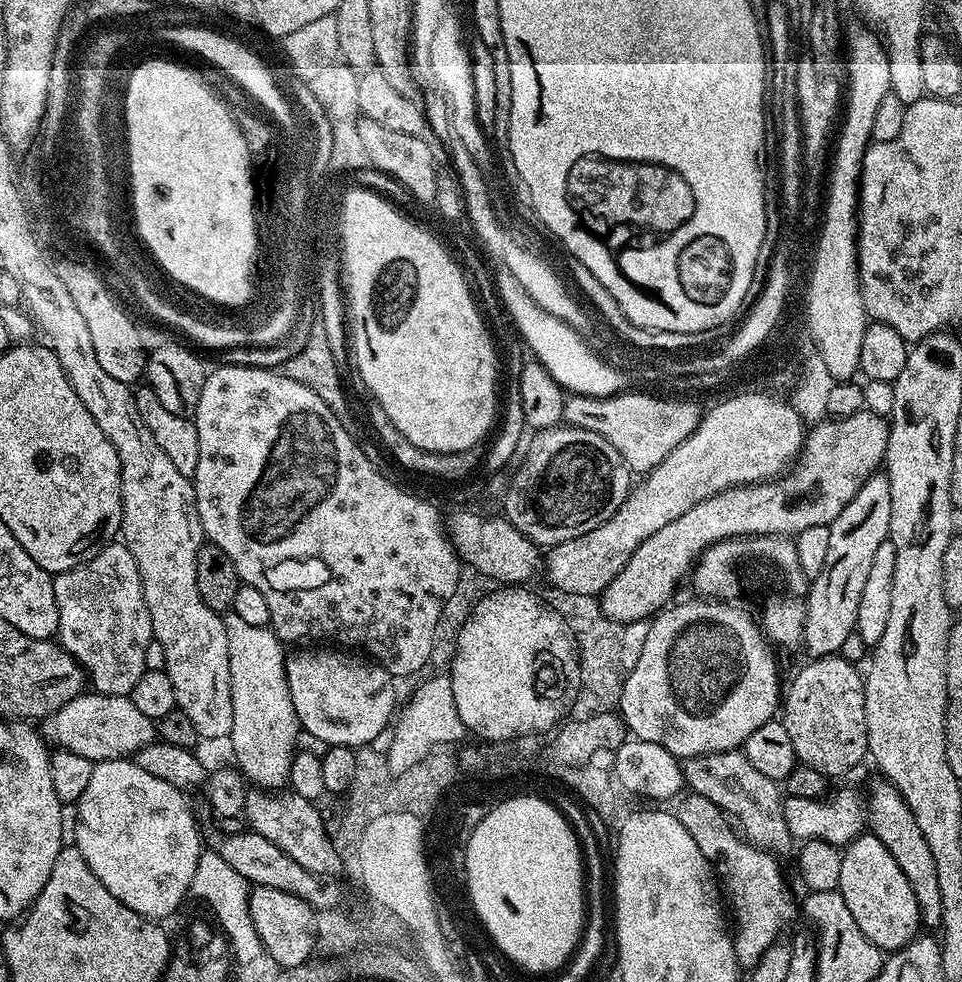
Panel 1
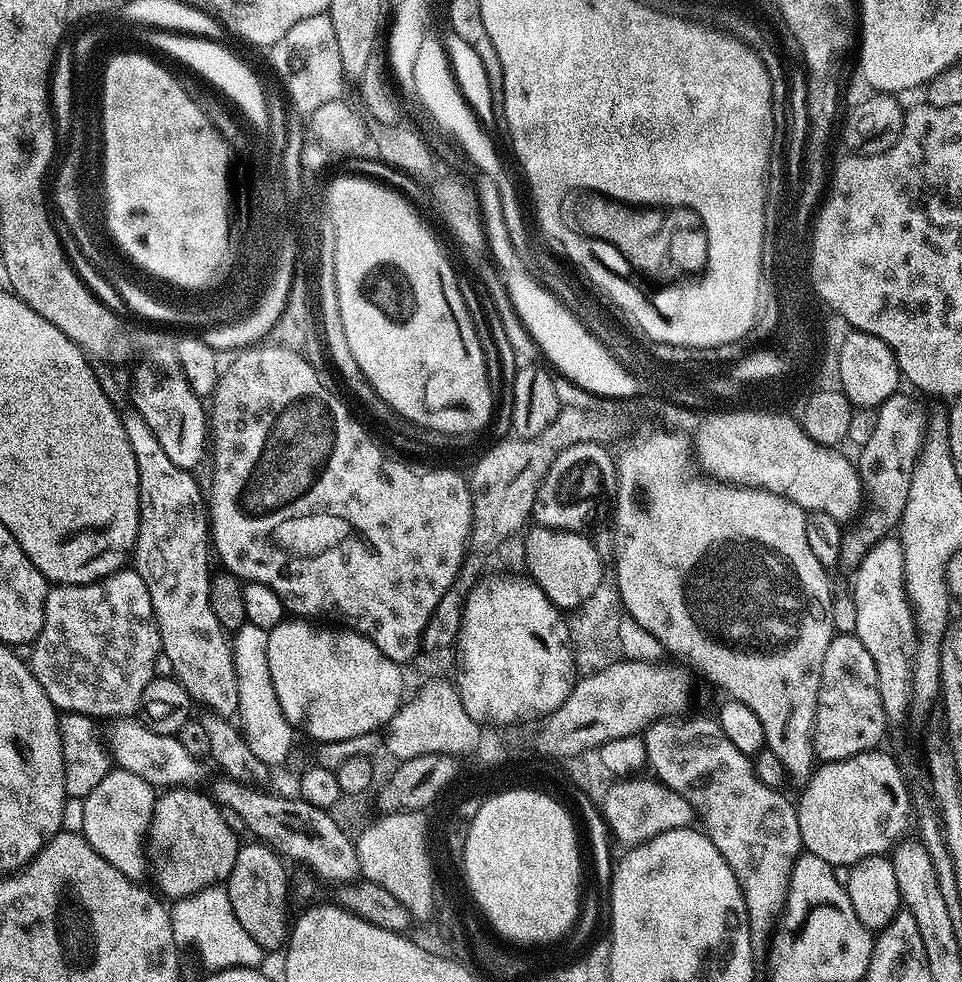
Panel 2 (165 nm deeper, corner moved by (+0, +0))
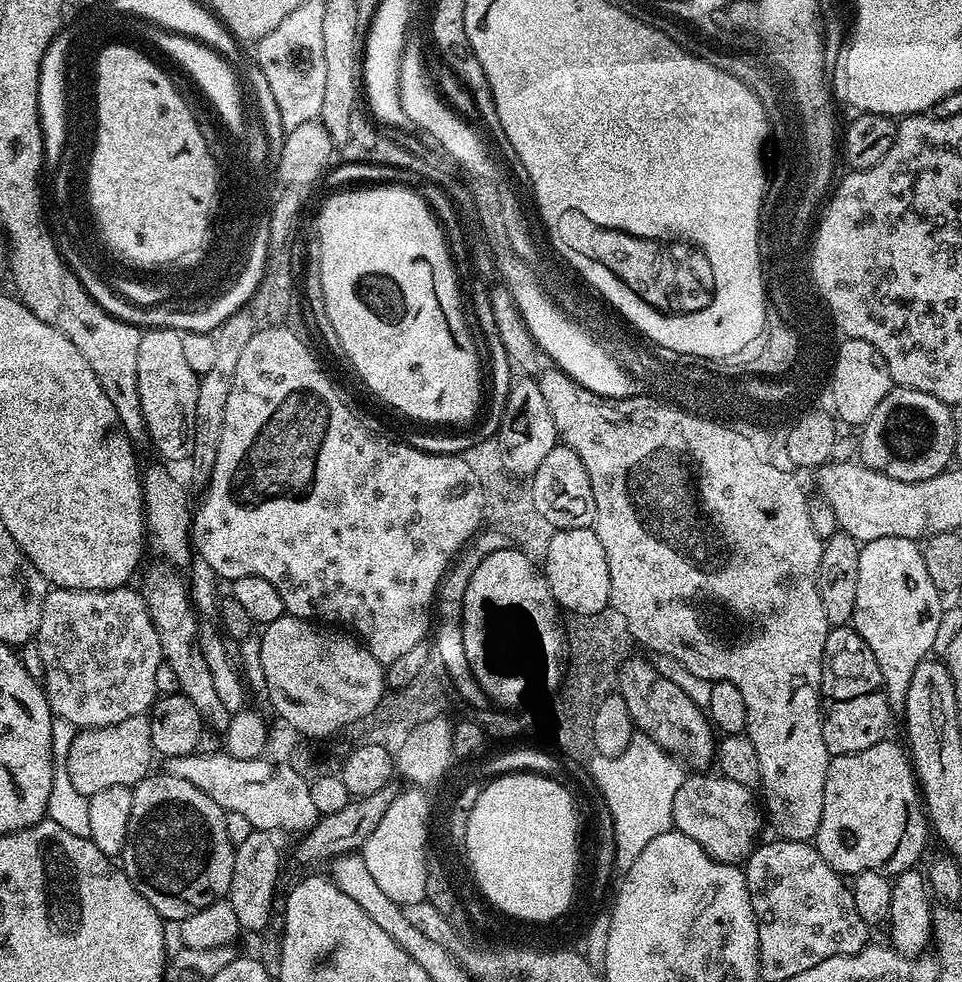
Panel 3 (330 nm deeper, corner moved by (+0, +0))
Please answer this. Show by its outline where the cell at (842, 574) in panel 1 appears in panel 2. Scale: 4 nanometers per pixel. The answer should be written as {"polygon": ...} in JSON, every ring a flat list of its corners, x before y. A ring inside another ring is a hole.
{"polygon":[[897,394,875,409,876,421,864,440,864,449,858,459,860,486,866,503,862,511,855,517,852,529,843,533,840,560,849,566,859,564,860,559,872,547,889,535,899,525,902,514,906,510,906,498,910,490,910,478,920,453,920,445,924,441,926,415,919,406,905,394]]}

